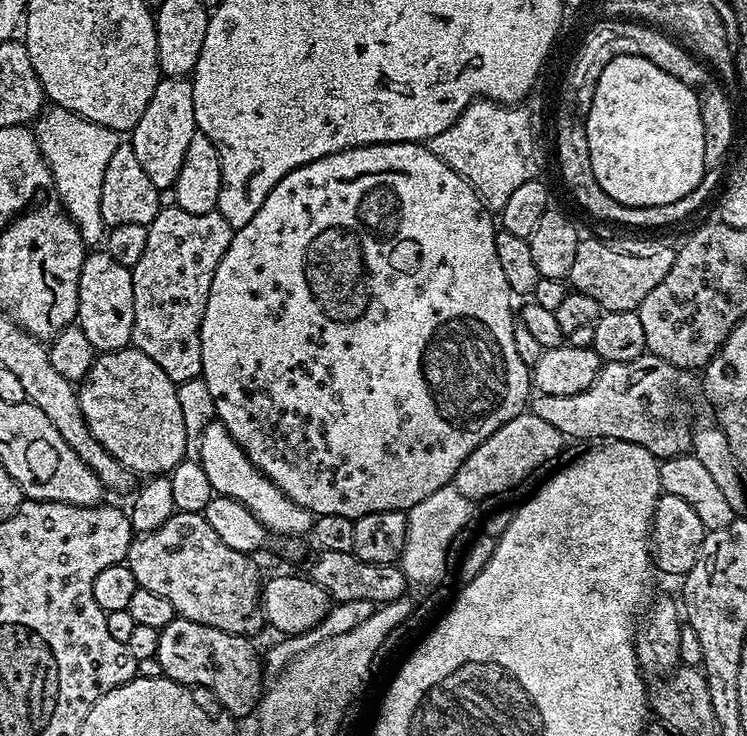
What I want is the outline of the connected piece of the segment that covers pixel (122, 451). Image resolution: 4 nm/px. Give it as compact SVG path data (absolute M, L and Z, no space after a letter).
M131 346L113 352L99 353L88 367L84 379L78 384L80 413L92 437L112 456L117 465L132 472L145 472L151 478L157 474L168 474L186 456L186 426L182 426L182 406L178 406L177 384L162 371L162 366L146 354Z

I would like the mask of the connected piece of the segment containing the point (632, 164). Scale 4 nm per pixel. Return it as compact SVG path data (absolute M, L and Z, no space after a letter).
M619 56L611 60L606 66L606 70L602 70L602 74L598 78L592 95L592 103L587 105L586 112L588 112L588 120L585 119L582 125L585 128L586 140L589 142L594 176L597 178L598 185L602 186L602 189L618 203L624 203L628 207L655 210L668 203L676 203L682 198L686 198L702 180L706 169L706 138L704 137L704 123L700 113L700 97L697 89L691 84L674 78L674 74L666 74L666 70L654 66L654 62L637 56Z

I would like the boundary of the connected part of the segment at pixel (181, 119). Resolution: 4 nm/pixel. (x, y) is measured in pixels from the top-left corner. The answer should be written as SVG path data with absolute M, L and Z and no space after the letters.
M164 76L158 82L142 118L132 127L130 143L142 170L150 177L150 182L161 190L171 189L182 168L182 158L186 156L186 146L190 144L193 132L197 131L194 122L194 98L191 79L182 76Z

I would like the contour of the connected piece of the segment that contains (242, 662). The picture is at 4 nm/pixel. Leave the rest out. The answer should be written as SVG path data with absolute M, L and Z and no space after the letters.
M176 616L165 628L159 629L155 657L163 675L177 680L179 684L213 692L220 703L217 705L223 711L233 718L241 718L240 716L248 716L251 712L253 715L259 709L266 691L266 668L262 663L261 653L260 656L256 653L256 648L250 641L248 636L230 634L226 630Z

